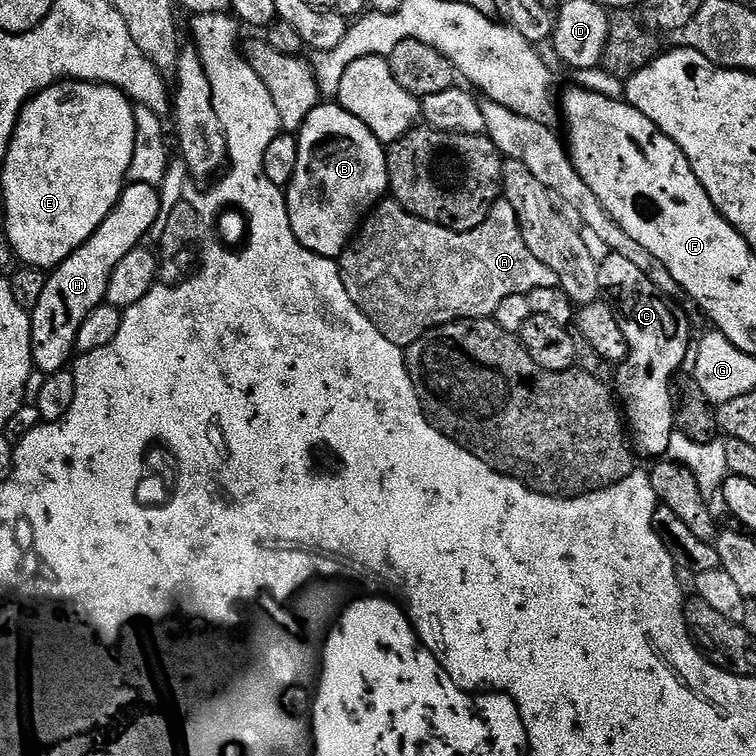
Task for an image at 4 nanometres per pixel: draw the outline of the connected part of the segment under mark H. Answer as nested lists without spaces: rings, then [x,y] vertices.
[[[129,183],[118,198],[114,210],[94,230],[92,237],[70,258],[66,258],[51,269],[46,290],[42,290],[42,299],[30,313],[32,318],[32,362],[41,373],[51,374],[61,371],[64,364],[73,359],[79,328],[86,322],[87,316],[100,304],[105,303],[108,295],[110,276],[130,254],[130,250],[141,247],[149,230],[160,213],[160,189],[154,184]]]

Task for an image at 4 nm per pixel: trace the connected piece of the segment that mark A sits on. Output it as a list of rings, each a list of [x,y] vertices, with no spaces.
[[[391,198],[385,199],[377,204],[371,215],[365,219],[354,243],[345,251],[343,256],[339,257],[338,263],[344,285],[348,291],[348,300],[360,307],[357,308],[359,315],[368,318],[373,329],[379,332],[383,339],[401,346],[418,342],[418,338],[422,338],[424,334],[440,324],[449,324],[455,320],[483,320],[495,317],[498,302],[502,302],[502,298],[506,298],[510,294],[527,294],[539,288],[560,287],[558,274],[554,274],[554,270],[550,270],[550,266],[542,266],[542,262],[538,262],[538,258],[534,258],[534,254],[530,254],[530,246],[526,246],[526,242],[522,238],[522,230],[518,218],[514,214],[514,206],[510,206],[510,202],[503,198],[497,200],[496,205],[492,207],[492,213],[486,218],[486,222],[482,226],[478,226],[473,232],[452,232],[449,228],[431,224],[414,214],[410,214],[401,204],[397,204]]]

